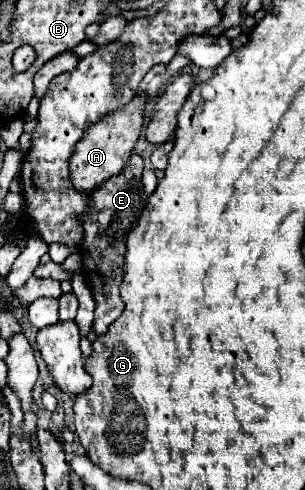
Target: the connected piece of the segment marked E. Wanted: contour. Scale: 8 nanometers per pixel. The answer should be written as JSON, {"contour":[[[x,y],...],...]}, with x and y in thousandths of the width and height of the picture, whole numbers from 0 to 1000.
{"contour":[[[397,351],[357,367],[344,367],[285,416],[272,437],[272,486],[259,494],[266,522],[266,559],[298,592],[311,612],[311,682],[338,686],[357,661],[403,637],[403,612],[364,608],[377,600],[377,580],[403,571],[403,527],[410,527],[410,494],[423,478],[423,457],[449,457],[462,433],[475,429],[482,400],[456,363],[436,363],[423,351]]]}

